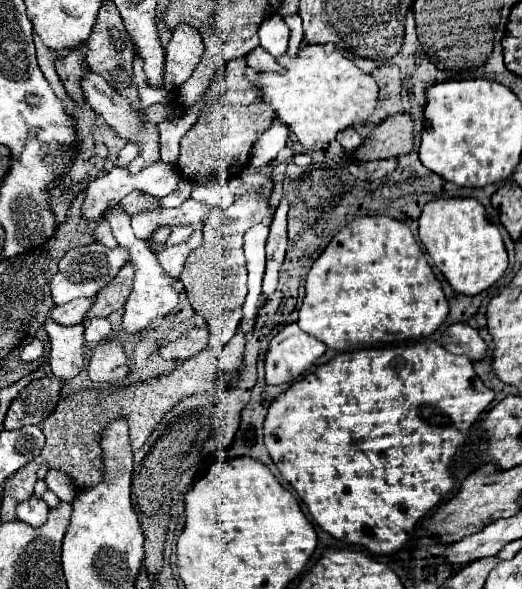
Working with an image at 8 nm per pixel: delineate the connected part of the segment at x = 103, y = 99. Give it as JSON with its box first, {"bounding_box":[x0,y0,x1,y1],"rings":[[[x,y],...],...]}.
{"bounding_box":[82,70,166,174],"rings":[[[86,70],[84,72],[84,78],[82,78],[82,92],[84,92],[84,98],[86,102],[102,114],[102,118],[116,130],[116,134],[124,140],[136,140],[140,144],[140,156],[128,164],[128,170],[130,174],[138,174],[140,170],[144,170],[146,166],[154,164],[156,160],[160,160],[160,146],[158,146],[158,128],[156,124],[160,120],[166,118],[166,104],[152,104],[144,114],[146,114],[146,122],[142,122],[138,118],[138,110],[132,110],[130,108],[130,102],[126,96],[118,96],[116,90],[100,76],[100,74],[94,74],[92,70]]]}

